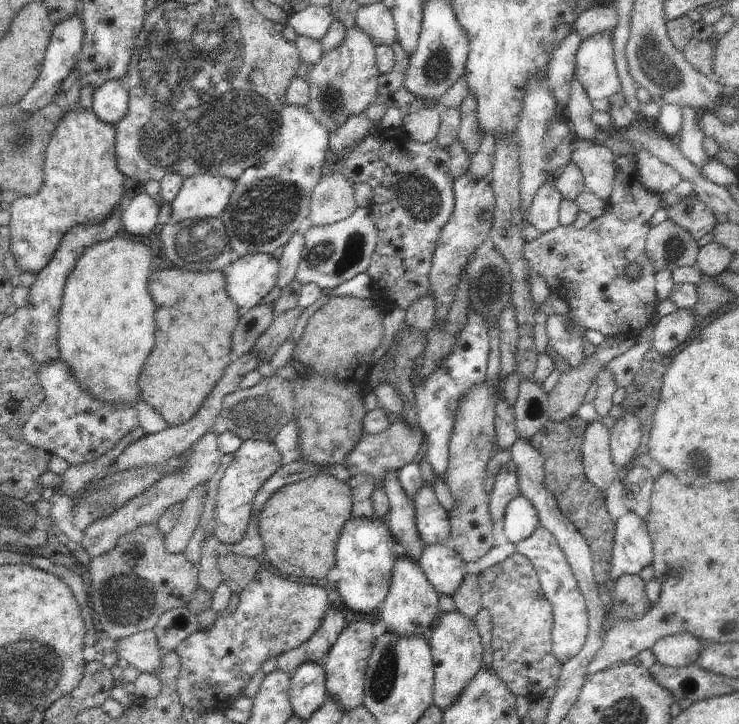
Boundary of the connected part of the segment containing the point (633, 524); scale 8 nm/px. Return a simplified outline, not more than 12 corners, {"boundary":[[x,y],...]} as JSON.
{"boundary":[[629,511],[615,523],[610,580],[653,564],[648,525]]}

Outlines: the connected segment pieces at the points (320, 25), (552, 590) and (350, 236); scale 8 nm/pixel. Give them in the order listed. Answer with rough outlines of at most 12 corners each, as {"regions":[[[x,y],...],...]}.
{"regions":[[[312,5],[288,18],[298,36],[322,40],[331,7]],[[538,525],[515,545],[552,603],[563,665],[589,633],[584,595],[554,535]],[[370,207],[312,225],[295,280],[330,292],[366,272],[379,231]]]}

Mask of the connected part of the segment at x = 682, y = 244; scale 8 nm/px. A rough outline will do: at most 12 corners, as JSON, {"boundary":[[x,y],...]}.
{"boundary":[[670,219],[652,226],[645,253],[656,273],[696,267],[691,232]]}

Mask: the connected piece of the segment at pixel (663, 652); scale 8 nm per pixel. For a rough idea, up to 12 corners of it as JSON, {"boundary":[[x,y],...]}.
{"boundary":[[693,634],[660,638],[636,661],[649,669],[695,663],[705,644]]}

